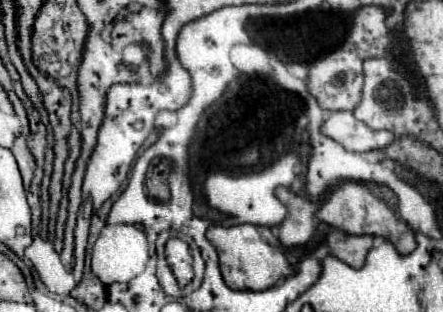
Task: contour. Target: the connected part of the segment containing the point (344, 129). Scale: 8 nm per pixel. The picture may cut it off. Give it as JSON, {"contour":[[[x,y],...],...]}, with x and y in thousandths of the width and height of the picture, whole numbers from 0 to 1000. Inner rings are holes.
{"contour":[[[747,359],[738,385],[725,397],[729,436],[747,436],[747,449],[765,455],[788,487],[833,487],[860,481],[892,449],[892,436],[874,417],[837,417],[819,391],[810,391],[792,359]]]}

